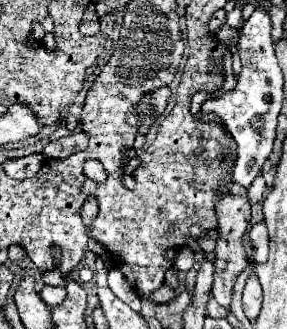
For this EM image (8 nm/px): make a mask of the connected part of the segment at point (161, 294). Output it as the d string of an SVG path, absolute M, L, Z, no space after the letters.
M164 284L164 286L160 286L152 296L147 296L146 300L152 300L152 302L170 302L170 300L174 300L176 298L176 290L174 288L170 288L168 284Z

